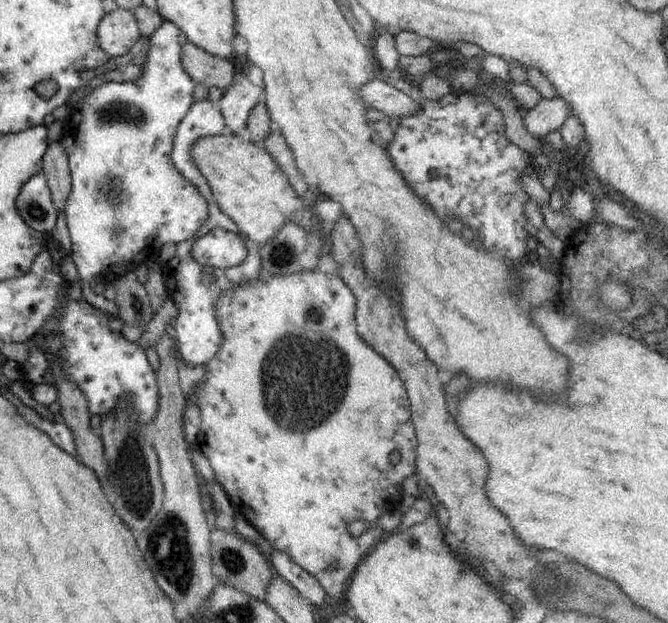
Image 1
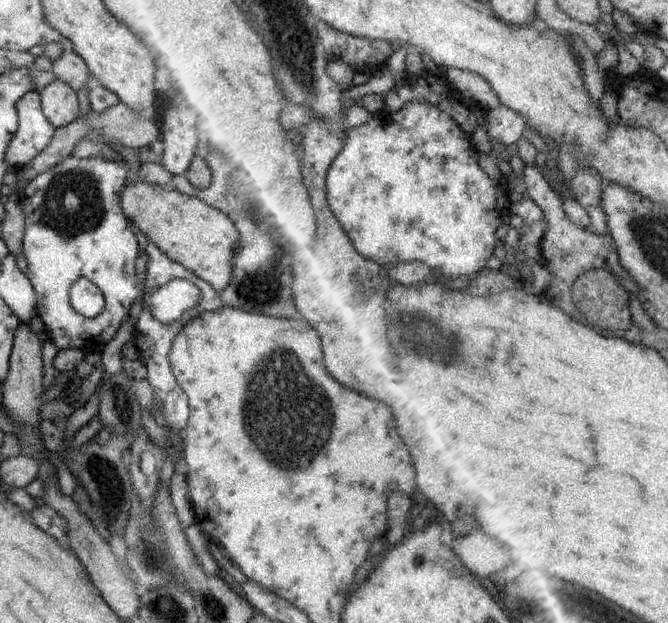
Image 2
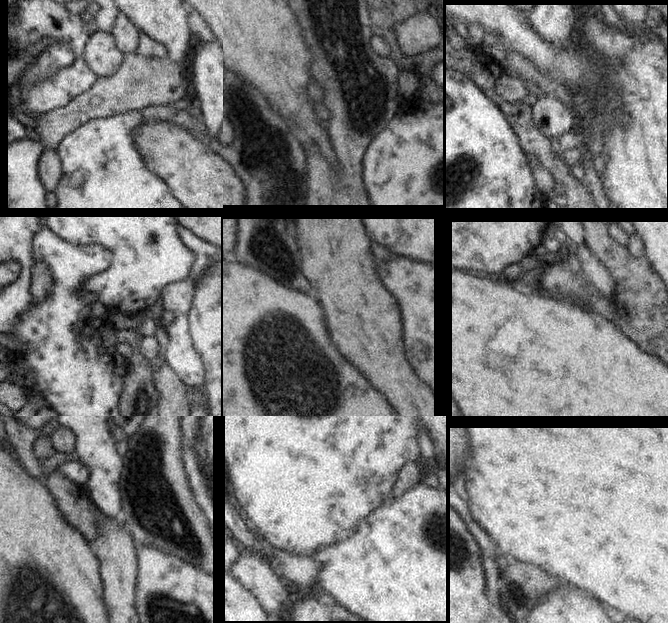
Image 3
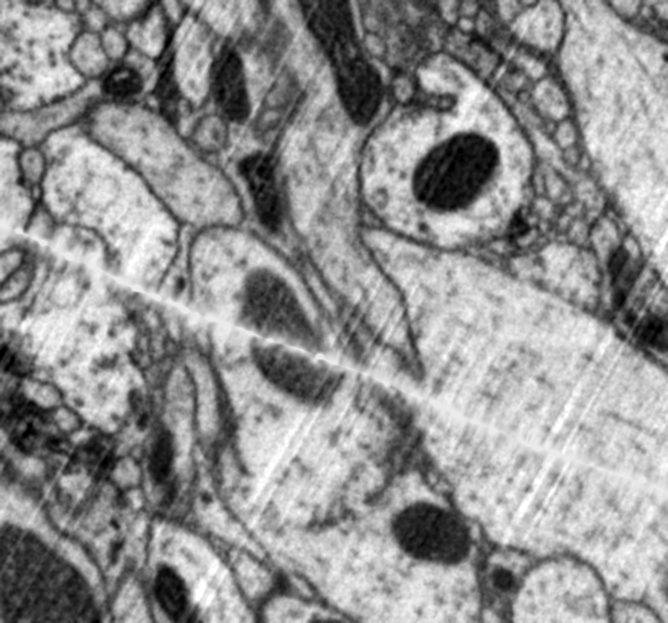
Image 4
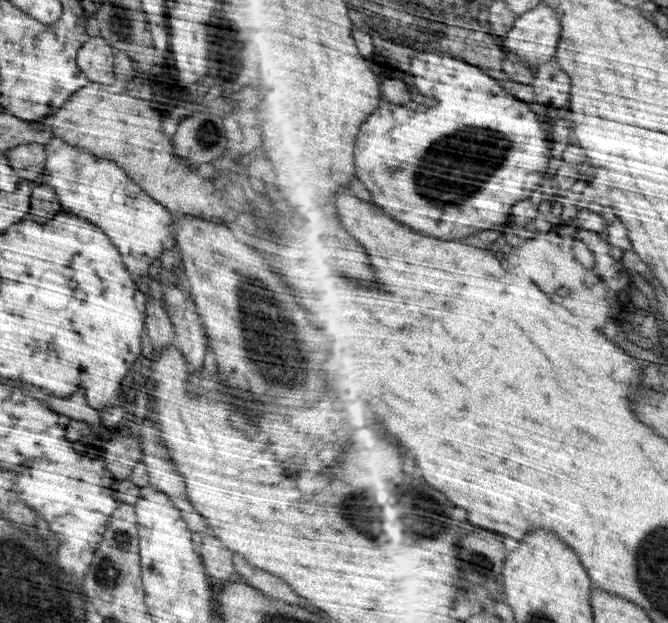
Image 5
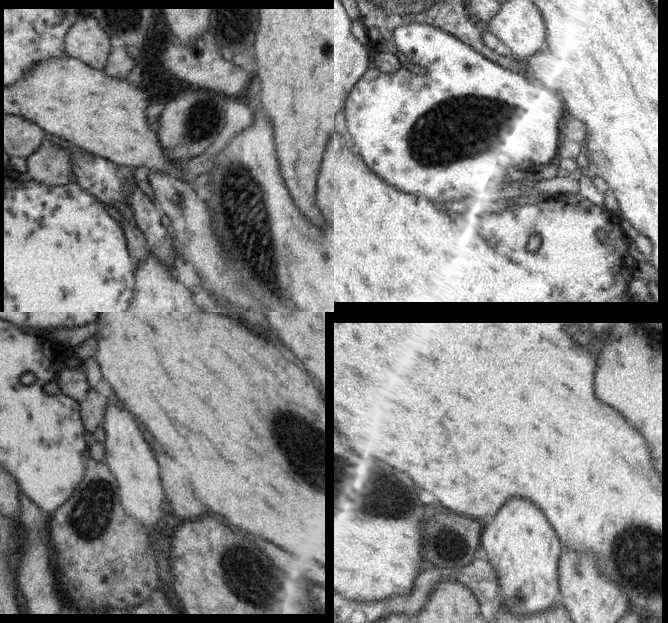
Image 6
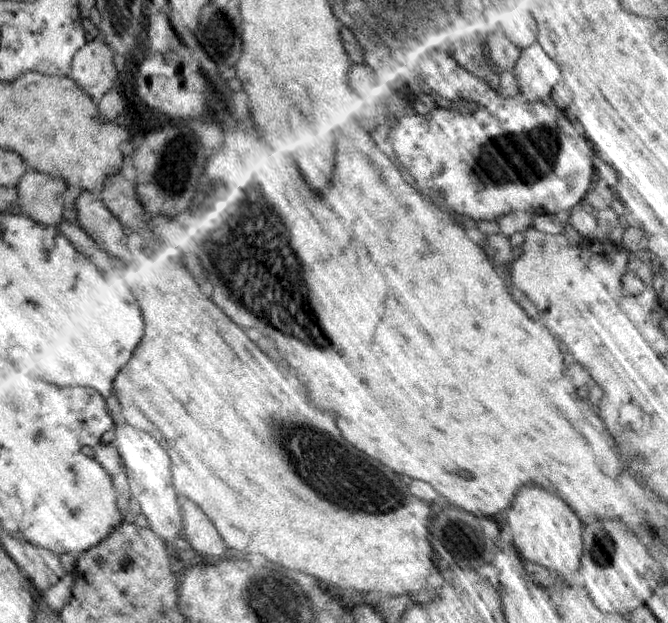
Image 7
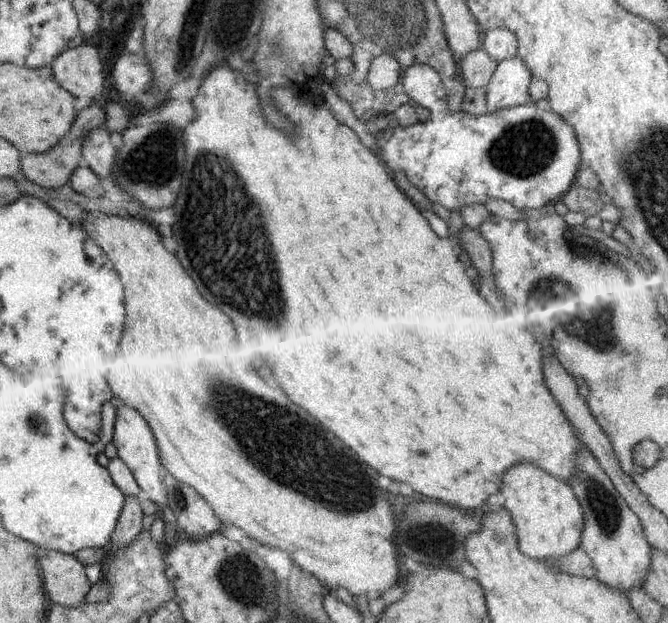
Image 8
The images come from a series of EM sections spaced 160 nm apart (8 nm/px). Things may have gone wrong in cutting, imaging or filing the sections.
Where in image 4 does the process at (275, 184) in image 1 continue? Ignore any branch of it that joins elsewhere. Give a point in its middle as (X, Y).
(196, 193)

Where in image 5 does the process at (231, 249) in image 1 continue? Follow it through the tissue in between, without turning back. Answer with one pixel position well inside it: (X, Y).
(89, 187)

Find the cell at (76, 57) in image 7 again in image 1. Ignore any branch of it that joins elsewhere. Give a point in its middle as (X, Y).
(118, 34)

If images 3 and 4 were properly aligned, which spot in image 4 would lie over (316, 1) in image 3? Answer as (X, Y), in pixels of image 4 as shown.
(313, 2)

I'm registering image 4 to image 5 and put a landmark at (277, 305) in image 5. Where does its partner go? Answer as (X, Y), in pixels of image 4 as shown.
(268, 287)

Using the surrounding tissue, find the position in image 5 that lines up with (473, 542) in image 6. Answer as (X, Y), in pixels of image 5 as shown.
(489, 552)

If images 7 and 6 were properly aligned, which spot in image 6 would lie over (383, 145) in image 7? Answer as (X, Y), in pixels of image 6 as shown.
(351, 107)

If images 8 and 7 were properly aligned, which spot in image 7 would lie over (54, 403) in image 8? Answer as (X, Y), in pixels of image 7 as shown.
(45, 406)

